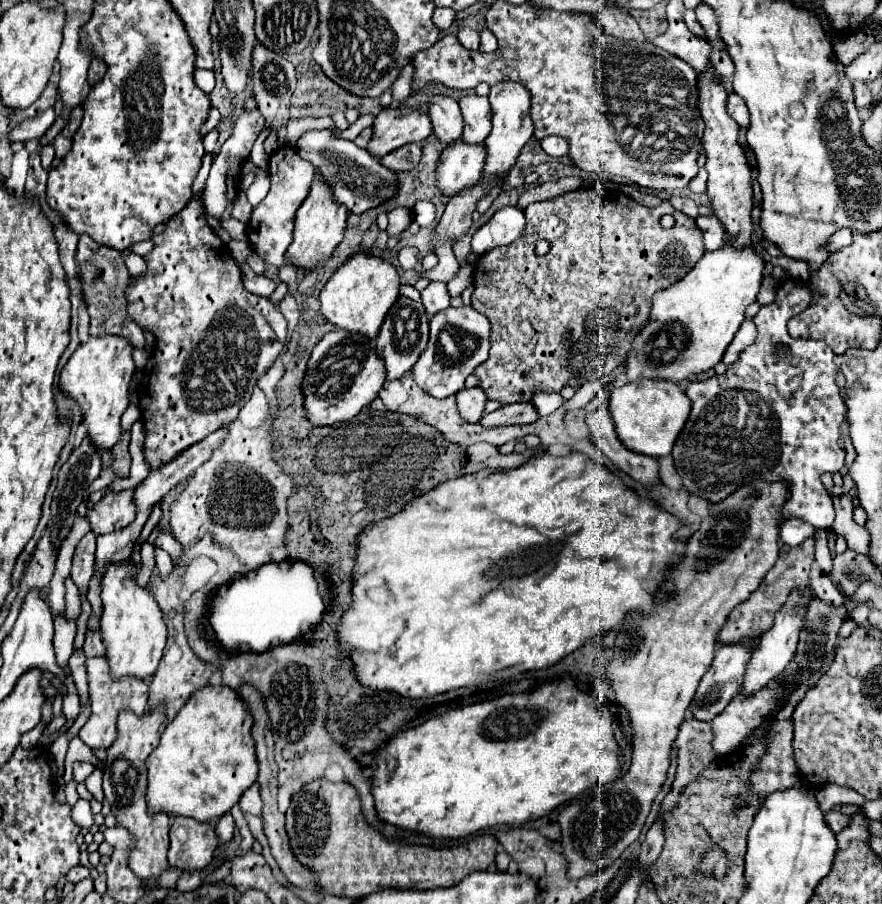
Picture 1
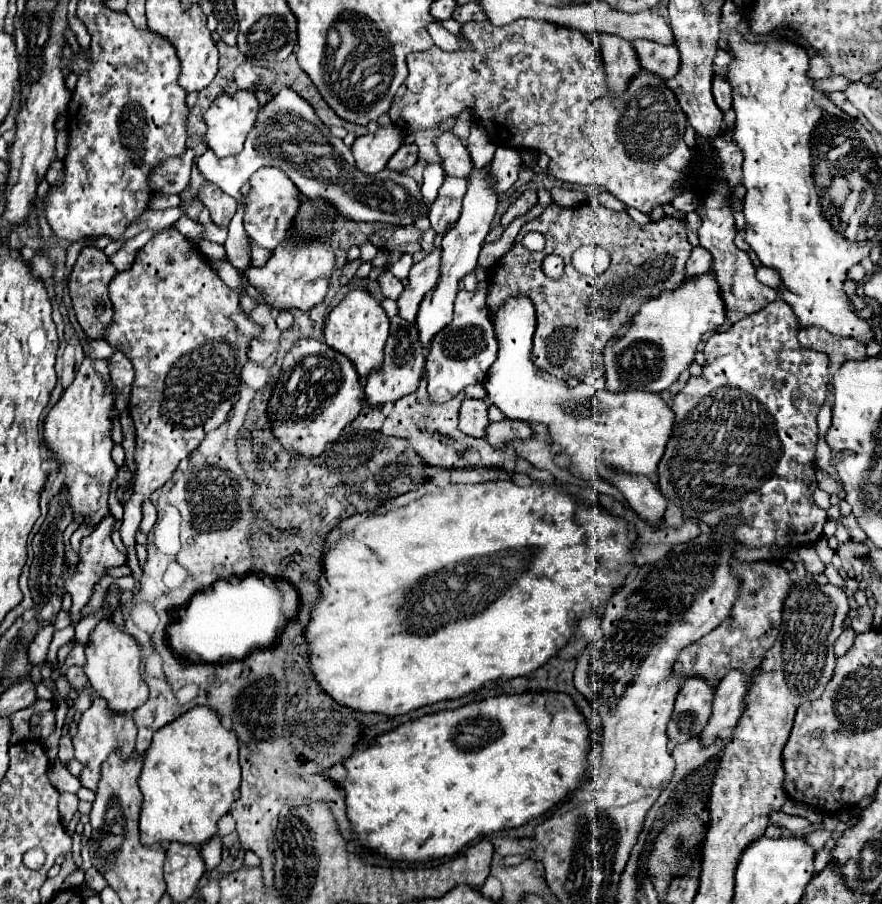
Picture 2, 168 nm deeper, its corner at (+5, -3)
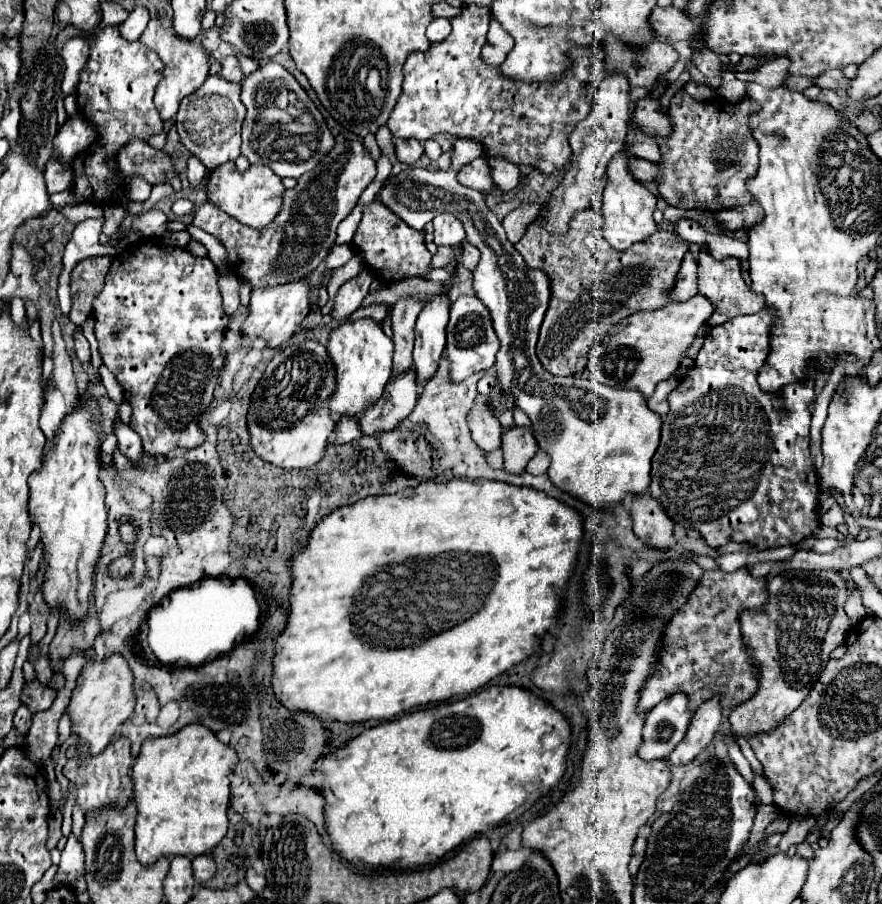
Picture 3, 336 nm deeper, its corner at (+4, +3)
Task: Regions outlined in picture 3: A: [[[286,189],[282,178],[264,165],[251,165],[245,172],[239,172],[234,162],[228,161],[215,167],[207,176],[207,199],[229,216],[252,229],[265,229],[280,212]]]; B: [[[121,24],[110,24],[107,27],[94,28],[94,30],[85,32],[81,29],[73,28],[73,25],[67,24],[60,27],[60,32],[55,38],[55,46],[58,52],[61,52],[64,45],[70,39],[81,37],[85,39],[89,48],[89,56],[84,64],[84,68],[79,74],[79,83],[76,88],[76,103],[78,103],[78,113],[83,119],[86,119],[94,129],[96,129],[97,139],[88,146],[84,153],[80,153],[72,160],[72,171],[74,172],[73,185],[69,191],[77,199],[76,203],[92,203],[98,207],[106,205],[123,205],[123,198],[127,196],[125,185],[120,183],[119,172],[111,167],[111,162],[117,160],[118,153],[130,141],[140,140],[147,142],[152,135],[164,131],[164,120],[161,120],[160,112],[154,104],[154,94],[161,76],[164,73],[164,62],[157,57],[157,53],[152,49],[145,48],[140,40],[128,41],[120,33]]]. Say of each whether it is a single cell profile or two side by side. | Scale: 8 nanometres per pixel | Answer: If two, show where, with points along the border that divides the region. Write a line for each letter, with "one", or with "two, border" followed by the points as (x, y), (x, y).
A: one
B: one

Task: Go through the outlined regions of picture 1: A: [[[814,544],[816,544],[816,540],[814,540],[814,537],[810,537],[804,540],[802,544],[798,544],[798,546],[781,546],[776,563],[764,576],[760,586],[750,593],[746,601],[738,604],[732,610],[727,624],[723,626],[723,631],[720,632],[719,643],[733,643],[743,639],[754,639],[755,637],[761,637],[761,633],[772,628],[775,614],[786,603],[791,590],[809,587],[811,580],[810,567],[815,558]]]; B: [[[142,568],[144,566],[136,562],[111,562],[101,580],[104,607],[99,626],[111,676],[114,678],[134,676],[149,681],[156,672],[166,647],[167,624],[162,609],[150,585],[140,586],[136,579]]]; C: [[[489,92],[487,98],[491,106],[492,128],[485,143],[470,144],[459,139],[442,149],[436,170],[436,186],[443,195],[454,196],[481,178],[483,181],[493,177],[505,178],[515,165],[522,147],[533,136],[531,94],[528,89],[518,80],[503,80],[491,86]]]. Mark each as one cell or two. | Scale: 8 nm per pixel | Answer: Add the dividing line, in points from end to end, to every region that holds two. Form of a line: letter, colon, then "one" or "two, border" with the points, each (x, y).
A: one
B: one
C: two, border (485, 142), (487, 153), (484, 160), (482, 177)

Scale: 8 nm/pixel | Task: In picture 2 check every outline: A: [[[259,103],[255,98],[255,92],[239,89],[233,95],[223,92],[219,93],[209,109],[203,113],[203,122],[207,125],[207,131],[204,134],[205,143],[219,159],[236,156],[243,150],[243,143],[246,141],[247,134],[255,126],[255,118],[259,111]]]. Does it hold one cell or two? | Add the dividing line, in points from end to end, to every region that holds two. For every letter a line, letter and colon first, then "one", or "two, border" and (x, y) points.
A: one

